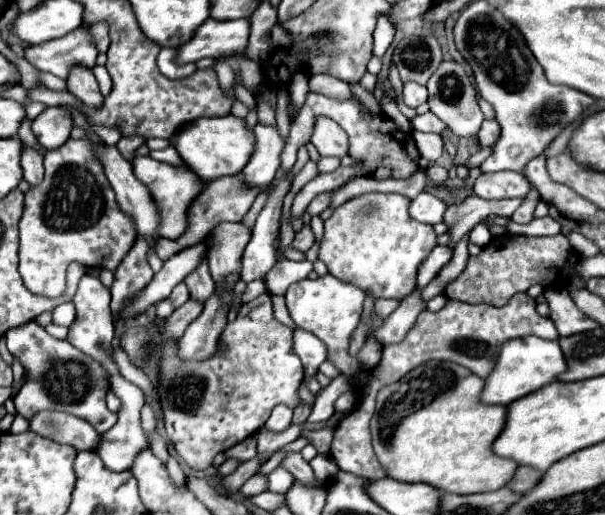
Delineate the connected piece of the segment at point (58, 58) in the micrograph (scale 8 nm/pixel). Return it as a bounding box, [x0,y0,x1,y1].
[25,23,97,79]

